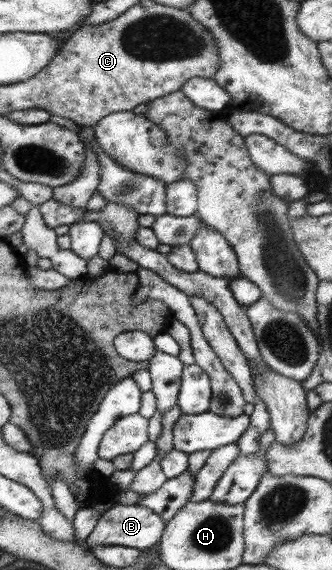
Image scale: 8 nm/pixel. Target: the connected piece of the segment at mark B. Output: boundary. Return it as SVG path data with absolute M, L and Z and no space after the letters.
M113 503L110 508L98 518L97 525L87 536L85 545L92 550L94 547L120 545L121 547L130 547L139 551L146 551L152 545L156 545L161 539L164 524L157 512L151 509L139 506L138 504L121 505Z

